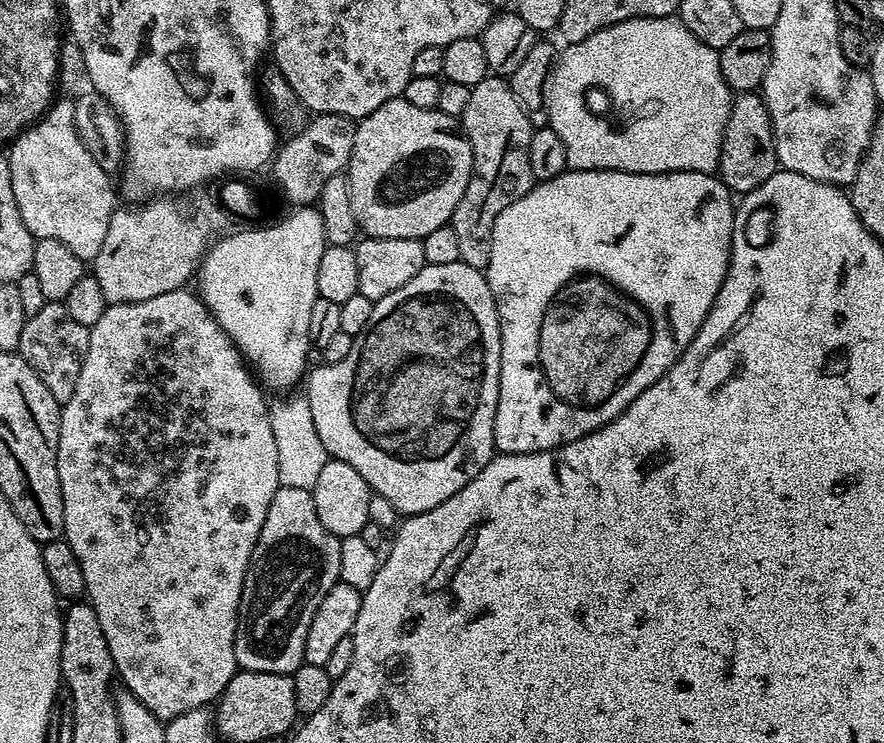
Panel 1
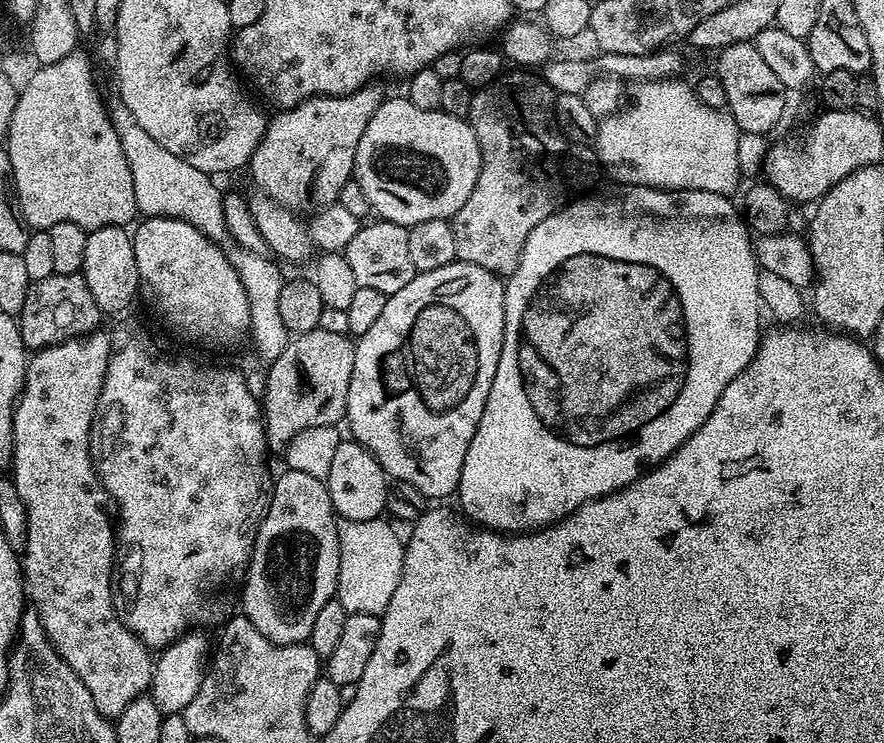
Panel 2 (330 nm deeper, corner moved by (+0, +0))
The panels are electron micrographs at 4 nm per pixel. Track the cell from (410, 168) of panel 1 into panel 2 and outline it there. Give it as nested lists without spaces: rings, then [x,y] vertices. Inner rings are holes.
[[[407,98],[385,99],[378,106],[374,118],[370,118],[366,134],[362,134],[356,147],[354,183],[362,186],[362,194],[366,194],[373,213],[381,220],[395,224],[411,226],[431,220],[451,221],[462,202],[470,198],[470,190],[474,190],[474,182],[478,182],[479,173],[478,138],[467,119],[442,111],[418,110],[418,106],[414,106],[414,102]]]

